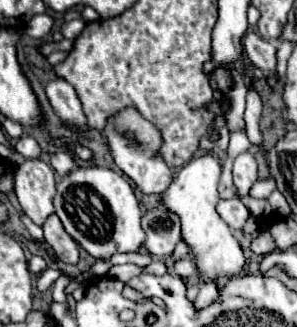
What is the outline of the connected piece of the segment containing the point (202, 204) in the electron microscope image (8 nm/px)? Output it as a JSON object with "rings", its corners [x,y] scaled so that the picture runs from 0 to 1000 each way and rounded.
{"rings":[[[714,468],[660,474],[620,511],[606,511],[586,554],[539,609],[539,627],[559,645],[606,664],[613,737],[633,749],[633,761],[653,780],[667,841],[727,859],[734,884],[747,884],[747,853],[815,841],[828,810],[801,731],[781,719],[774,694],[727,651],[727,621],[741,615],[734,602],[741,529],[747,529],[747,505]]]}

